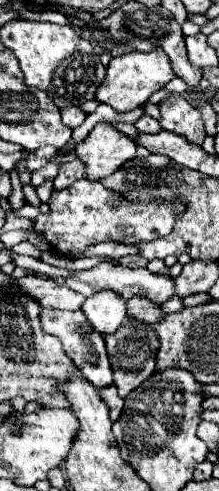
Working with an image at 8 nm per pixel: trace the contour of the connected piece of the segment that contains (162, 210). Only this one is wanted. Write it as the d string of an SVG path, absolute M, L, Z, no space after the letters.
M76 180L72 186L64 188L62 192L52 192L48 200L52 214L36 216L36 230L44 234L56 254L64 254L70 258L80 258L86 246L106 240L118 240L124 244L136 244L140 240L156 240L172 232L176 218L184 212L182 202L172 206L168 204L148 204L148 206L132 206L126 200L106 190L102 184L92 180Z

